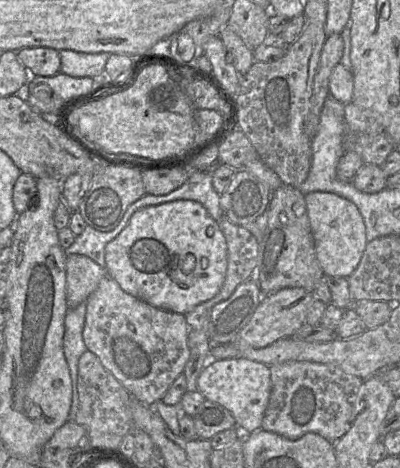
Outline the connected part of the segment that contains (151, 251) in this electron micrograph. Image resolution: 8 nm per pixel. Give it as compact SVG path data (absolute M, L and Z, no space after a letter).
M179 199L136 211L124 230L106 245L105 261L108 276L125 292L154 307L186 315L222 288L228 268L228 247L219 221L201 203Z

